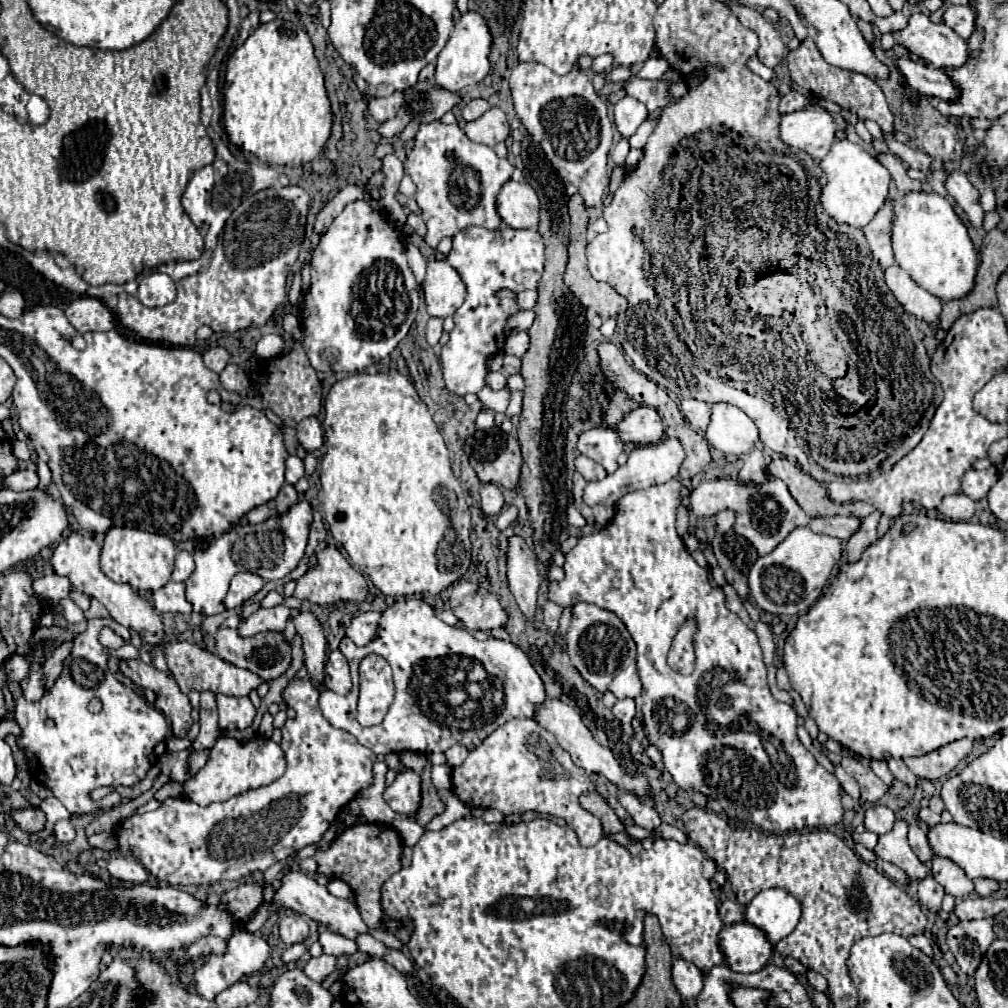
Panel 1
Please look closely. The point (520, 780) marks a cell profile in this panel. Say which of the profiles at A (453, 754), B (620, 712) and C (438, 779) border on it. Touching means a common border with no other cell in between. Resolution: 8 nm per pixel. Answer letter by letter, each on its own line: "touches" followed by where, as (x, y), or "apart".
A: touches (462, 761)
B: apart
C: touches (451, 780)

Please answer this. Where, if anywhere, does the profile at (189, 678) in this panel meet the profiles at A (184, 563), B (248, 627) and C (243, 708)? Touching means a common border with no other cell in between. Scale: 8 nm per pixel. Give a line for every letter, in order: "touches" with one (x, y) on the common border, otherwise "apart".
A: apart
B: apart
C: touches (232, 695)

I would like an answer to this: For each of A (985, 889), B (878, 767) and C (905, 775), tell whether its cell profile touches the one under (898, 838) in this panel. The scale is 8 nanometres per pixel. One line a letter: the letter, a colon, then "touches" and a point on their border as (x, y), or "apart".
A: apart
B: apart
C: apart

